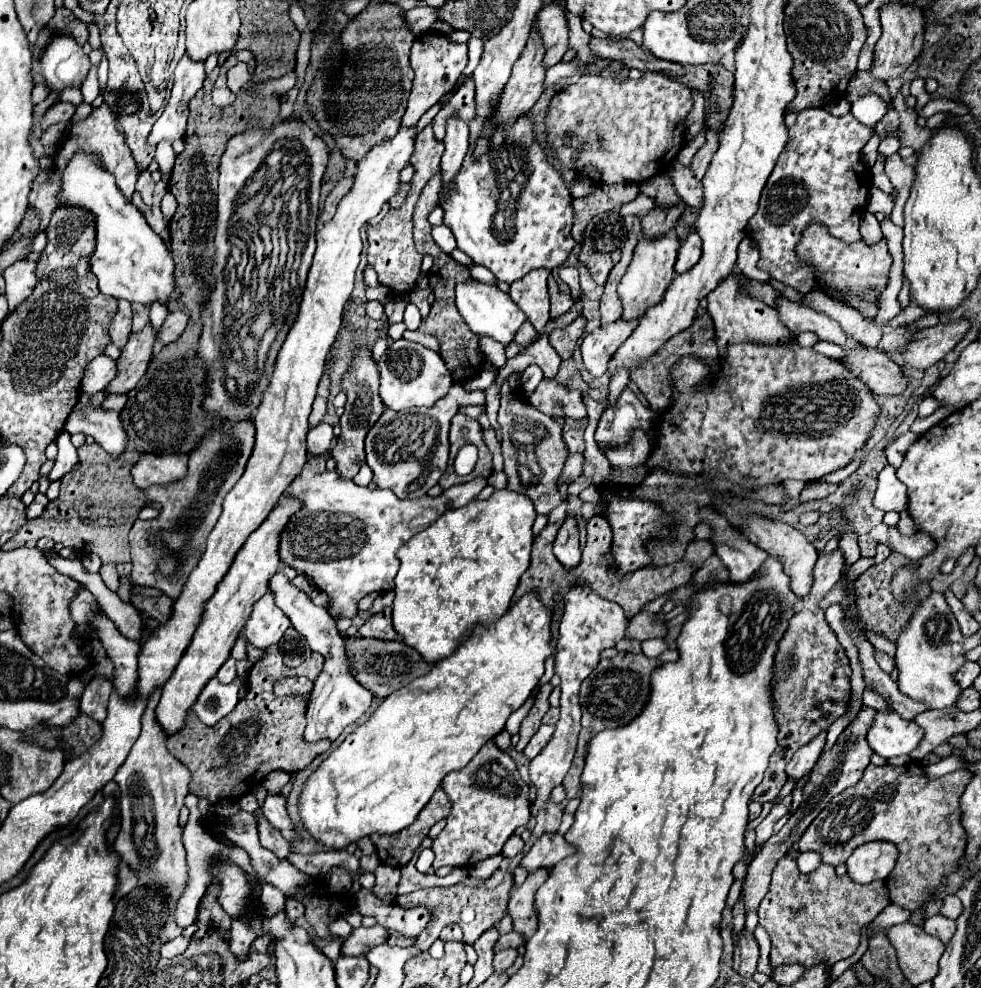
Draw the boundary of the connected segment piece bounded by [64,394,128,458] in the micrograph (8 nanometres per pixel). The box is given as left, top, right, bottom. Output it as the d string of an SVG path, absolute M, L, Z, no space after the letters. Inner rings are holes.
M82 394L74 412L68 416L64 430L68 434L84 432L96 440L112 458L122 454L128 444L126 430L120 424L118 412L114 410L102 410L102 408L90 408L90 396Z

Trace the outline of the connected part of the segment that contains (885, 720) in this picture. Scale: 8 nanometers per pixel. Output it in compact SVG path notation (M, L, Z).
M878 710L872 728L866 732L870 748L882 758L910 754L922 740L922 728L902 720L894 710Z

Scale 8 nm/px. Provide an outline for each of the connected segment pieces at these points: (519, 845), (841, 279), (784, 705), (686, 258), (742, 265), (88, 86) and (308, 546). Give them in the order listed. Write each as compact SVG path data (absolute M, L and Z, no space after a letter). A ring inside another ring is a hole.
M513 834L505 843L502 856L512 858L522 852L524 845L525 843L519 835Z
M810 224L808 230L802 236L802 242L798 246L798 256L812 264L816 268L816 278L822 280L824 284L828 284L830 288L836 290L866 290L870 286L874 286L876 290L870 292L870 300L878 300L882 290L888 284L888 270L892 264L892 258L888 254L886 248L886 240L874 244L874 246L866 246L862 240L854 242L854 244L844 244L836 238L832 238L826 228L822 228L820 224Z
M842 550L820 554L814 566L814 586L810 596L802 600L802 610L792 616L786 634L778 644L778 652L774 654L774 676L772 676L772 700L774 702L774 720L778 724L778 748L770 756L770 766L766 770L764 780L754 790L752 800L768 802L774 800L788 780L786 764L792 754L808 744L816 734L828 730L830 724L846 712L846 698L850 694L850 662L840 646L836 634L830 630L824 612L818 608L818 602L836 586L842 578L844 570L844 554Z
M690 232L678 250L678 274L690 270L700 260L700 252L702 252L702 240L696 232Z
M748 236L740 242L738 248L738 262L736 262L736 270L742 272L744 276L756 280L756 282L770 282L770 274L764 270L758 270L757 262L759 259L759 250L756 242L750 240Z
M93 65L80 89L84 102L91 104L99 95L98 65Z
M314 456L310 458L302 472L294 478L294 482L288 486L286 494L300 500L302 508L294 516L290 516L286 528L280 534L280 546L278 556L286 566L296 568L304 576L312 578L314 584L330 596L330 610L342 612L346 618L354 618L358 614L356 602L370 592L388 592L394 588L394 576L398 572L400 562L394 558L394 552L408 542L414 534L428 528L432 522L436 522L444 512L456 510L460 506L466 506L470 500L478 496L478 492L486 486L484 478L478 478L468 484L452 486L450 490L444 490L442 496L430 498L422 496L416 500L398 500L394 492L380 490L380 488L362 488L356 486L352 480L342 480L338 472L326 470L326 458Z

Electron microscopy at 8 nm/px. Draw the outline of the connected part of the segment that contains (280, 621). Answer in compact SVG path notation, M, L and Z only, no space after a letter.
M268 592L254 604L254 612L244 628L244 636L256 648L268 648L280 642L288 626L291 626L290 620L274 604L274 598Z

